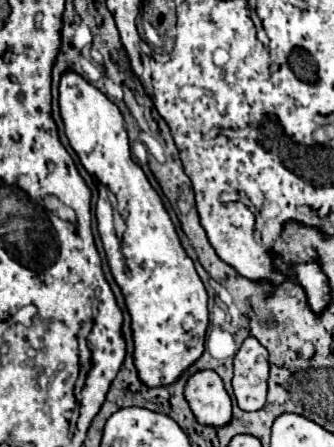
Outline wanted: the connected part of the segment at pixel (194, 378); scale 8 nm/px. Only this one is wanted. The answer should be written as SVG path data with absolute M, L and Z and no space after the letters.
M214 370L194 372L184 386L184 398L192 404L192 412L200 424L220 428L230 422L232 400Z

